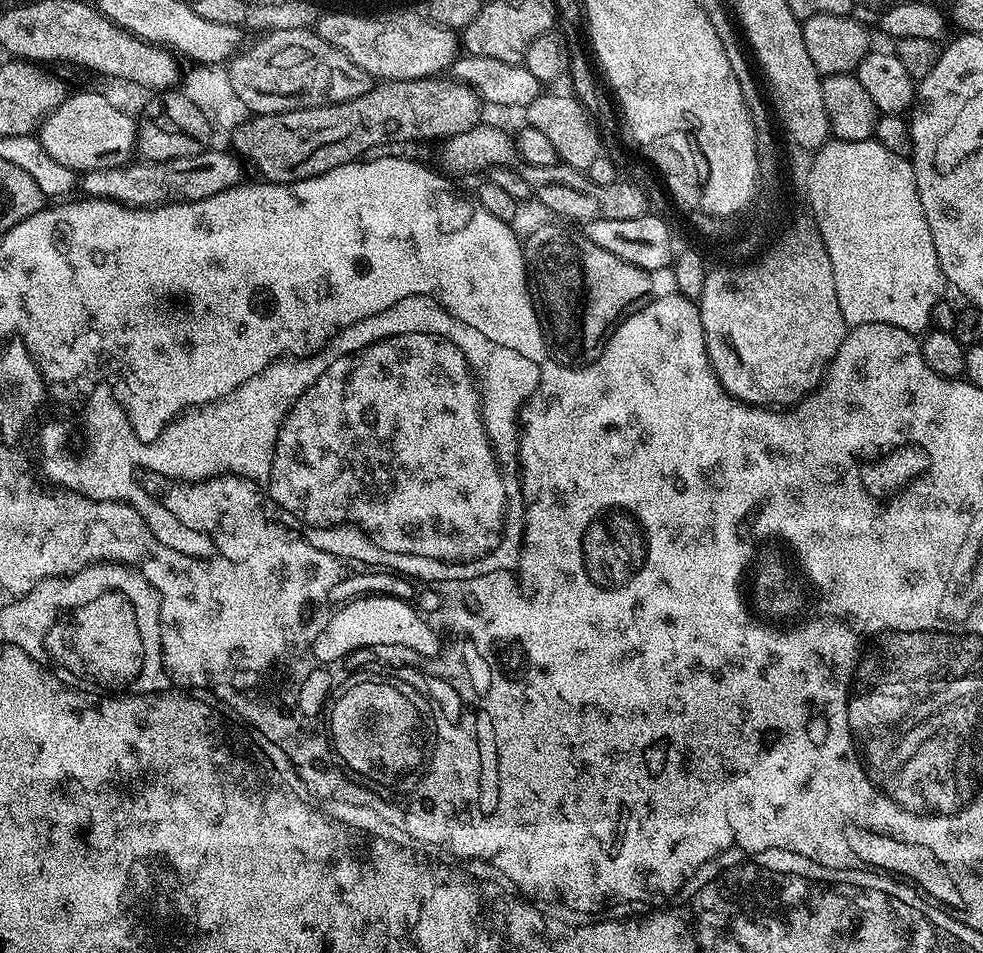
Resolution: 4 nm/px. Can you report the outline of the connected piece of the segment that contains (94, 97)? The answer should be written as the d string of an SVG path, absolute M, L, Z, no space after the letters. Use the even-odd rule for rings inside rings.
M76 92L65 100L63 97L43 117L39 128L38 139L46 154L77 174L99 168L119 168L129 163L136 147L136 120L96 92Z

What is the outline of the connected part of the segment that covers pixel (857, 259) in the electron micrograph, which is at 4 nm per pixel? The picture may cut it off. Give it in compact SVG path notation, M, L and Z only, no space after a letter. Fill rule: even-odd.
M832 138L827 144L816 149L807 181L811 185L811 191L806 196L806 202L812 207L813 214L811 213L811 215L814 217L814 223L822 242L826 246L826 254L830 254L830 266L834 270L834 290L838 290L838 306L842 306L844 321L850 326L885 324L886 326L898 326L913 334L923 333L931 325L934 306L945 295L946 281L940 269L938 254L934 250L934 238L930 238L930 226L926 226L926 214L922 210L922 202L918 198L918 186L914 178L911 159L894 154L894 150L886 150L886 146L882 146L874 138L862 142L846 142Z

